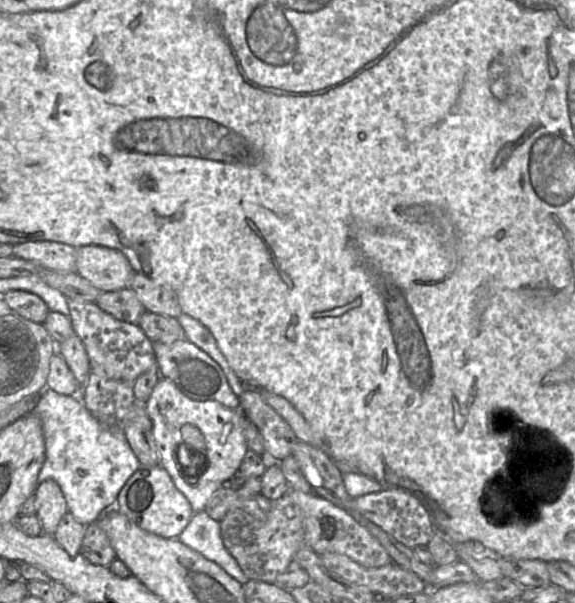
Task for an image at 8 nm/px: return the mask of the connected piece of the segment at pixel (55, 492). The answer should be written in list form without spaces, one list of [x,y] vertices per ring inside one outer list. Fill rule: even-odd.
[[[52,479],[39,483],[34,491],[35,514],[43,533],[53,536],[68,506],[58,483]]]

